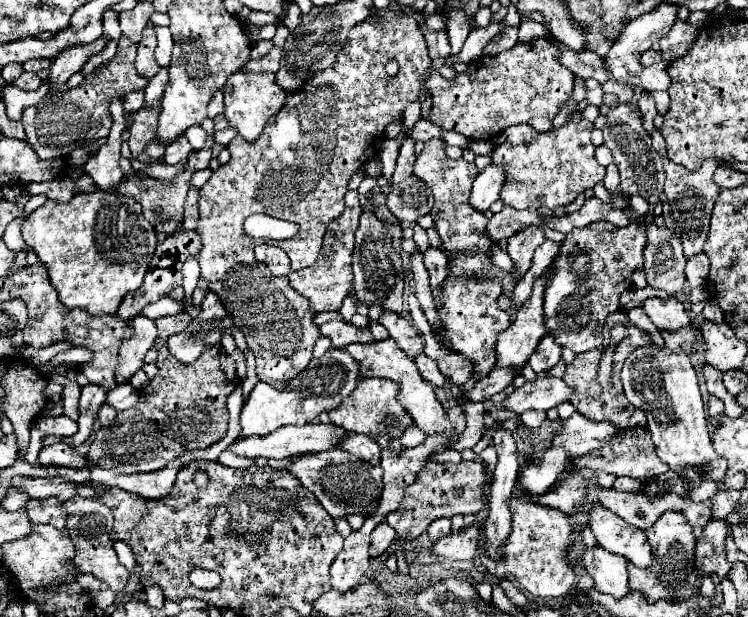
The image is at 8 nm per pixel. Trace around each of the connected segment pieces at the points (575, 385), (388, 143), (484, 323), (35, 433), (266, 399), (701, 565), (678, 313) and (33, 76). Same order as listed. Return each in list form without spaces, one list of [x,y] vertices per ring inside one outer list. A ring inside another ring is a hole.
[[[644,331],[644,341],[642,341],[642,343],[634,343],[634,345],[632,345],[632,343],[630,343],[630,337],[628,337],[626,341],[622,341],[622,343],[616,347],[616,351],[614,351],[614,365],[612,365],[612,383],[610,383],[608,389],[602,389],[602,387],[598,385],[598,381],[596,381],[596,377],[598,377],[598,365],[600,365],[602,353],[604,353],[606,347],[608,347],[608,341],[604,341],[600,347],[596,347],[596,349],[592,349],[592,351],[586,351],[586,353],[576,355],[576,359],[566,367],[566,373],[564,373],[564,377],[562,377],[562,379],[566,381],[566,385],[574,389],[570,403],[576,407],[576,411],[582,413],[584,417],[592,419],[592,421],[604,421],[604,419],[608,419],[608,421],[616,423],[616,427],[619,429],[630,428],[637,425],[646,427],[646,417],[644,417],[644,413],[642,413],[640,409],[632,407],[632,403],[624,397],[620,377],[624,359],[626,359],[636,347],[646,345],[646,343],[652,343],[652,339],[650,339],[650,335]]]
[[[384,139],[379,153],[382,163],[382,174],[390,183],[395,170],[399,147],[397,139]]]
[[[446,277],[440,283],[440,301],[436,303],[436,311],[440,315],[440,327],[444,329],[444,339],[436,339],[438,343],[448,341],[450,351],[464,355],[474,365],[474,377],[482,379],[496,367],[496,337],[512,325],[512,317],[498,307],[498,297],[502,295],[502,285],[496,279],[482,279],[482,277]]]
[[[62,415],[62,417],[38,417],[30,431],[30,443],[25,459],[30,464],[38,463],[38,455],[42,448],[41,439],[46,435],[60,435],[60,437],[72,437],[76,433],[76,423]]]
[[[330,349],[324,357],[312,359],[308,369],[302,375],[298,375],[298,379],[290,381],[292,389],[278,391],[272,385],[260,381],[252,389],[246,405],[242,407],[240,423],[244,429],[240,435],[242,437],[250,437],[250,435],[266,437],[284,425],[312,423],[322,411],[332,411],[340,407],[340,401],[348,397],[352,389],[356,389],[358,381],[360,381],[360,365],[356,365],[356,361],[348,353],[344,353],[344,349]]]
[[[714,519],[704,527],[694,553],[694,569],[700,577],[718,575],[718,579],[728,577],[732,565],[726,561],[726,535],[728,525],[724,519]]]
[[[652,297],[652,299],[646,299],[642,303],[642,307],[644,307],[644,313],[652,319],[652,323],[658,329],[676,331],[690,323],[690,319],[684,311],[684,305],[676,297],[668,297],[666,301]]]
[[[22,73],[14,81],[14,85],[20,87],[20,89],[24,89],[24,91],[36,91],[42,85],[42,79],[38,77],[38,73]]]

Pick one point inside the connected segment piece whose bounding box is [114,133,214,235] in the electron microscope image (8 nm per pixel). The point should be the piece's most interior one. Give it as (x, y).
(162, 202)

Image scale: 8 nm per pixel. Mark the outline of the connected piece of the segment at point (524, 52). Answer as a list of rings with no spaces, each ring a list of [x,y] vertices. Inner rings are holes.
[[[542,37],[530,43],[522,41],[496,57],[482,55],[480,59],[468,63],[466,71],[458,73],[452,81],[444,79],[438,71],[434,71],[426,77],[424,89],[432,99],[428,117],[432,123],[440,125],[446,131],[456,131],[470,141],[488,141],[498,137],[506,127],[518,123],[528,123],[538,131],[550,131],[552,121],[560,111],[560,103],[564,103],[572,95],[574,73],[560,63],[560,51],[554,45],[550,45],[548,39]]]

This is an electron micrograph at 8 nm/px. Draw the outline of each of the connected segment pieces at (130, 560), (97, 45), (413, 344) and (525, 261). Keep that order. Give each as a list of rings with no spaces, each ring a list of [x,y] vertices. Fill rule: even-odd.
[[[123,541],[114,542],[113,547],[120,563],[122,563],[127,568],[129,573],[131,573],[136,565],[136,561],[130,547]]]
[[[100,35],[94,43],[84,45],[84,47],[70,47],[66,51],[62,51],[56,61],[52,63],[50,71],[50,83],[66,83],[74,73],[78,73],[82,69],[82,65],[88,61],[88,57],[100,53],[104,49],[104,45],[108,43],[108,39],[104,35]]]
[[[382,311],[378,317],[378,323],[382,323],[390,337],[398,343],[400,349],[404,349],[408,353],[410,359],[414,359],[422,349],[424,349],[424,339],[418,333],[416,327],[412,327],[404,317],[400,317],[398,313],[392,311]]]
[[[528,227],[508,239],[508,255],[516,263],[514,277],[520,277],[530,269],[534,251],[536,251],[536,247],[540,247],[544,243],[544,239],[546,237],[540,227]]]

